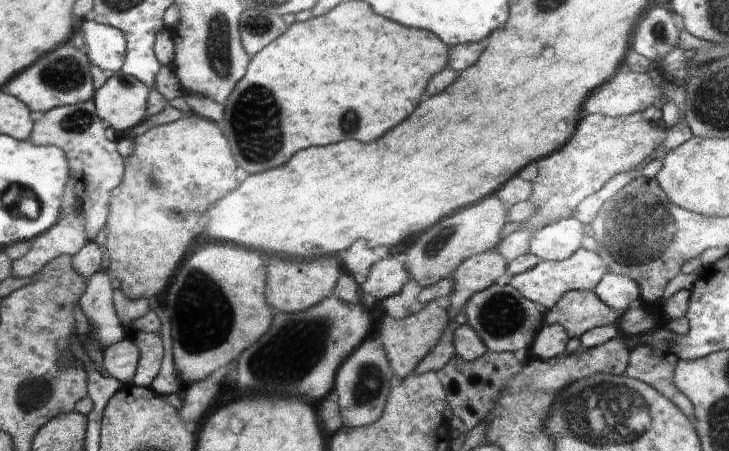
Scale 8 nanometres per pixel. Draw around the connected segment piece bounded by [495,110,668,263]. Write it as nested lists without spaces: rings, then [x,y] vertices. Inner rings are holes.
[[[642,110],[616,117],[602,114],[586,116],[580,122],[580,132],[572,136],[570,144],[540,160],[537,177],[531,182],[532,194],[528,198],[528,202],[536,206],[536,212],[532,218],[522,222],[520,229],[503,238],[495,248],[496,252],[507,263],[526,255],[531,250],[534,232],[546,227],[547,222],[568,218],[584,198],[602,190],[604,184],[617,174],[638,171],[636,166],[646,156],[650,156],[654,148],[662,146],[667,134],[668,128],[662,128],[656,121],[646,119]]]

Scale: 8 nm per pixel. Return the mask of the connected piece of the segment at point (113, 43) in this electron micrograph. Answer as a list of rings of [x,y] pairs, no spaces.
[[[85,20],[80,25],[86,51],[93,64],[109,75],[120,74],[127,63],[127,36],[119,28]]]

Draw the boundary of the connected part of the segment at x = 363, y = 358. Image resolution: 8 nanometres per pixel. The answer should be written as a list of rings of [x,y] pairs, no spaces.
[[[374,334],[356,348],[351,359],[340,368],[336,379],[337,404],[343,416],[343,428],[367,427],[380,420],[386,410],[388,394],[392,390],[390,382],[393,377],[394,372],[390,368],[386,350],[380,344],[379,336]]]

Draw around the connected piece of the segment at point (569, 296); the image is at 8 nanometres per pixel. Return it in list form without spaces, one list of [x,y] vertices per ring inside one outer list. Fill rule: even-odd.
[[[570,291],[552,308],[543,311],[545,324],[558,324],[569,338],[579,338],[593,328],[617,324],[619,315],[594,291]]]

